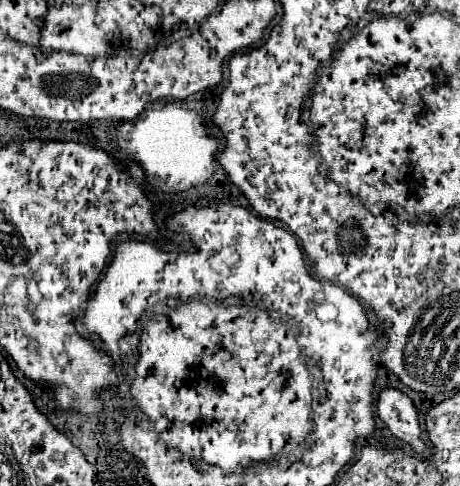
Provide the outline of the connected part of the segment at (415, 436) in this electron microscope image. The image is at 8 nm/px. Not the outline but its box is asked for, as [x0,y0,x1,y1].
[377,387,425,451]

